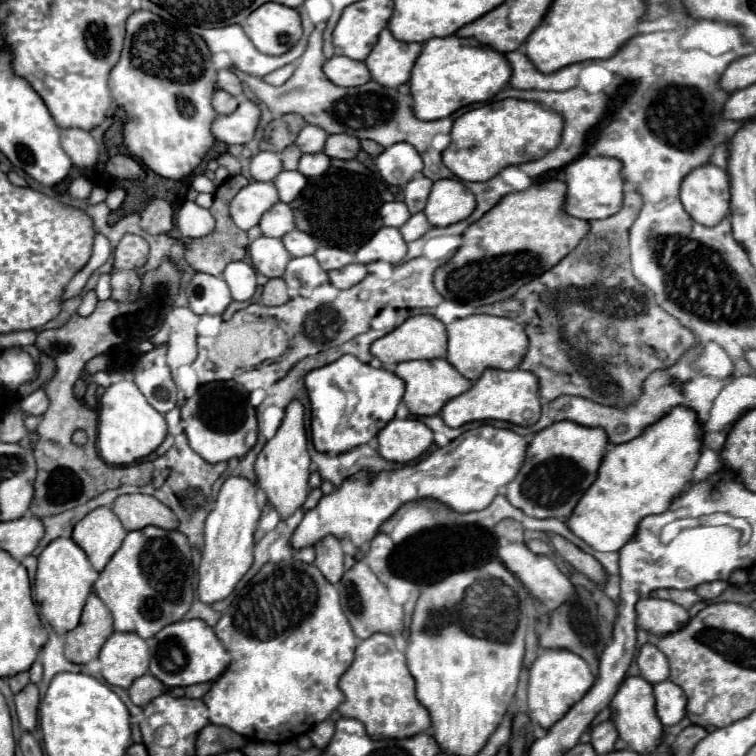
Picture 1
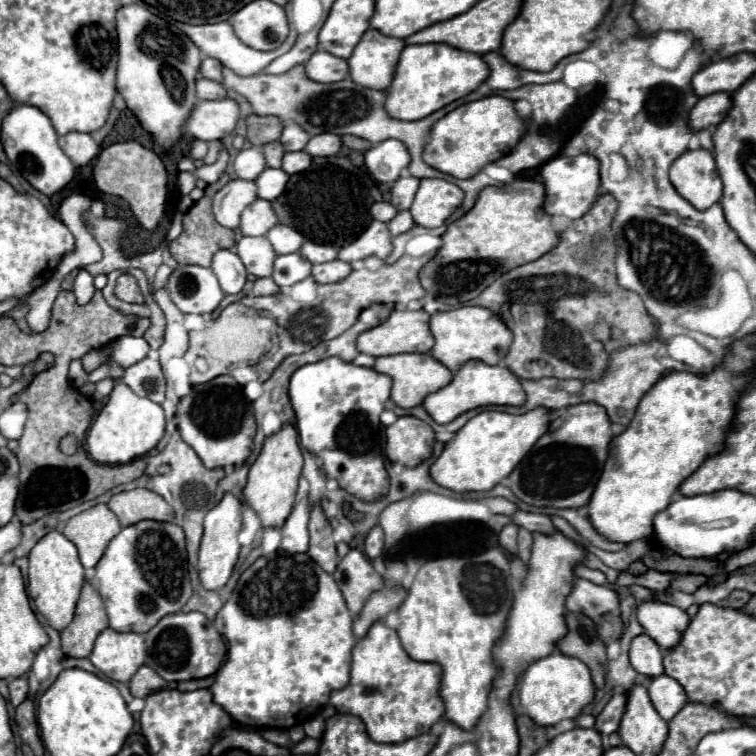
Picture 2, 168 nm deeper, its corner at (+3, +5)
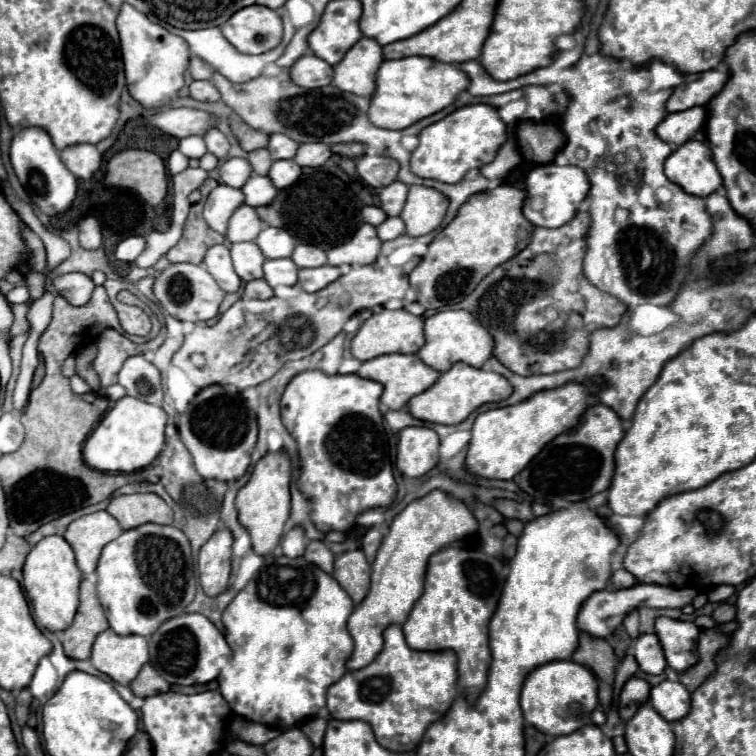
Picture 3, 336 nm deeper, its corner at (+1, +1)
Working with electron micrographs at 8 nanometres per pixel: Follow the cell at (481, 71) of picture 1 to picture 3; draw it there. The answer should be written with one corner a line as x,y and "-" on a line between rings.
404,57
384,61
376,73
376,93
370,103
370,121
384,129
406,129
416,121
442,111
470,85
468,73
458,65
442,63
430,57

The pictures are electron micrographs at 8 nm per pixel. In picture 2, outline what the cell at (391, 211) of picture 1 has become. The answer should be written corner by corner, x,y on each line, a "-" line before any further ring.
380,201
380,203
374,203
372,205
372,209
370,209
370,213
372,213
372,217
376,219
376,221
390,221
398,211
390,205
390,203
386,203
386,201

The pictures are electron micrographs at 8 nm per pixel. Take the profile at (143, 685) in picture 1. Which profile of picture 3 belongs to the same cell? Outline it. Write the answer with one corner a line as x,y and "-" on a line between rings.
148,663
140,669
138,677
130,683
130,689
134,695
138,697
150,697
150,695
156,695
156,693
164,693
164,691
170,691
170,683
164,681

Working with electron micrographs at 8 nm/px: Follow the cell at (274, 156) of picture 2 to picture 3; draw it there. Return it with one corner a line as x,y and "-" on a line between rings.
256,149
256,151
248,153
248,161
252,163
254,173
258,173
258,175
266,175
270,171
272,163
274,163
274,159
272,159
268,149

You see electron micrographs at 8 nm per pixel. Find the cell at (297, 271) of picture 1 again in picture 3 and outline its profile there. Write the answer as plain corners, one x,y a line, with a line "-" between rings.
270,259
264,263
264,279
270,287
278,285
296,285
298,283
298,267
292,259

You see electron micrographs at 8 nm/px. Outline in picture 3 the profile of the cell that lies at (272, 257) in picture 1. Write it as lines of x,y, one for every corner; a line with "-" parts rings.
234,243
230,253
232,253
234,269
236,269
236,273
240,275
242,281
248,283
248,281
264,277
262,265
264,265
266,257
258,249
256,243

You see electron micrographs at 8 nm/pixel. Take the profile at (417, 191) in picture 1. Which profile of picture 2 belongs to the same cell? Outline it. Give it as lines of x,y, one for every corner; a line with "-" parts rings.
400,177
400,179
392,185
392,189
390,189
390,193
392,193
390,203
392,203
398,211
410,209
418,185
420,185
420,179
416,179
416,177

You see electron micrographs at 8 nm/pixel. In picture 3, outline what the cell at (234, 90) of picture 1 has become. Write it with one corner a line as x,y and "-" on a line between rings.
200,57
190,59
188,71
194,79
212,79
212,75
214,75
214,69
210,65
206,65
206,61
202,61

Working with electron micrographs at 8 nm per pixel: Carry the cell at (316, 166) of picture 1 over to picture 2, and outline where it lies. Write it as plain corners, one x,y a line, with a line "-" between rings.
296,151
296,153
286,153
284,159
282,159
282,171
288,173
288,175
294,175
294,173
302,173
304,169
308,169
312,157
308,157
308,153
304,151

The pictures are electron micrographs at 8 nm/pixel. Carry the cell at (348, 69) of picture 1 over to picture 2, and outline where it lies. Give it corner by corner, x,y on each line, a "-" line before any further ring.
316,51
306,63
304,69
312,81
318,83
336,83
342,81
348,75
348,63
346,59
334,57
324,51

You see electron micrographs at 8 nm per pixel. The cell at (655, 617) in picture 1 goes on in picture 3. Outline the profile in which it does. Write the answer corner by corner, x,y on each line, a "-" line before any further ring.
658,617
654,629
662,643
666,661
674,671
686,671
694,665
694,661
698,661
696,643
700,629
692,621

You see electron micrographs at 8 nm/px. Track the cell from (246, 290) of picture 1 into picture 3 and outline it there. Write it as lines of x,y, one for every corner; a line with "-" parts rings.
214,245
208,249
202,267
216,279
216,283
226,291
226,293
236,293
242,285
242,279
234,271
232,257
226,245

